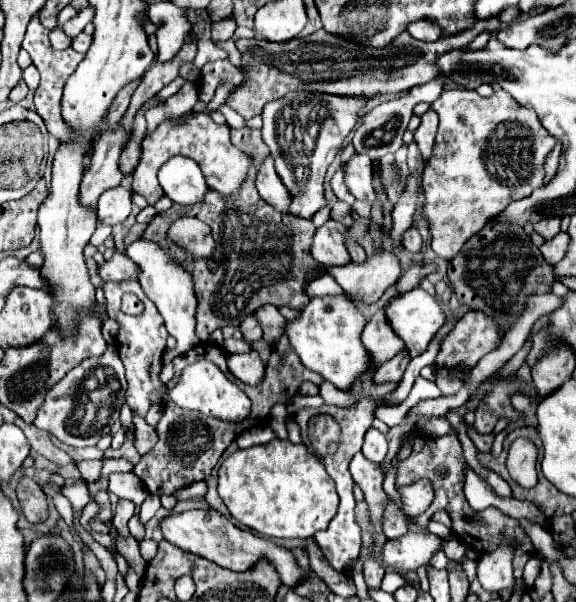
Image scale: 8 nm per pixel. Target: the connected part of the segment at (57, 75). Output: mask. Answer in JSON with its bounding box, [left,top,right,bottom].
[22,17,84,141]

